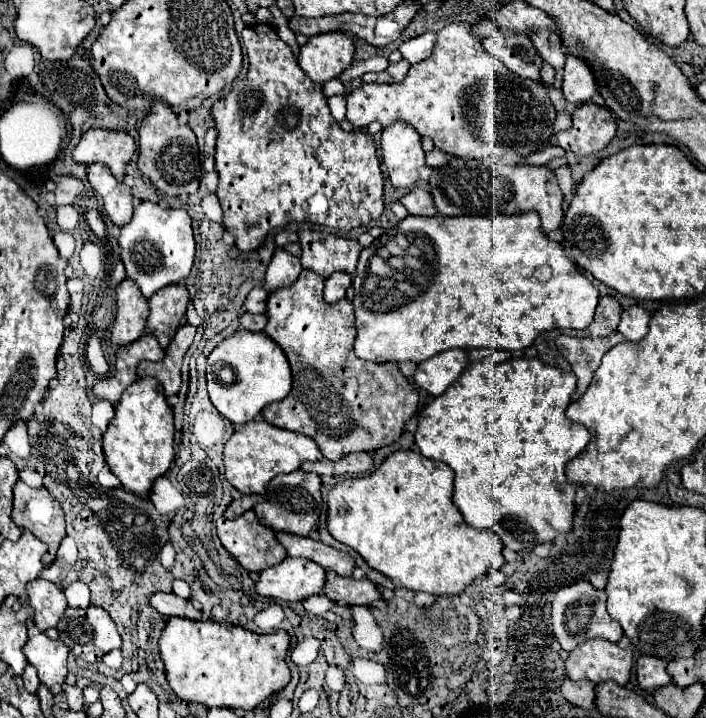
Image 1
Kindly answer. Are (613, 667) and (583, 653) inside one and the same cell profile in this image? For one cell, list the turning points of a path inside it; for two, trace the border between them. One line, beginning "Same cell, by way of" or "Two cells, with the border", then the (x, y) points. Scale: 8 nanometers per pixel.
Same cell, by way of (597, 662)

